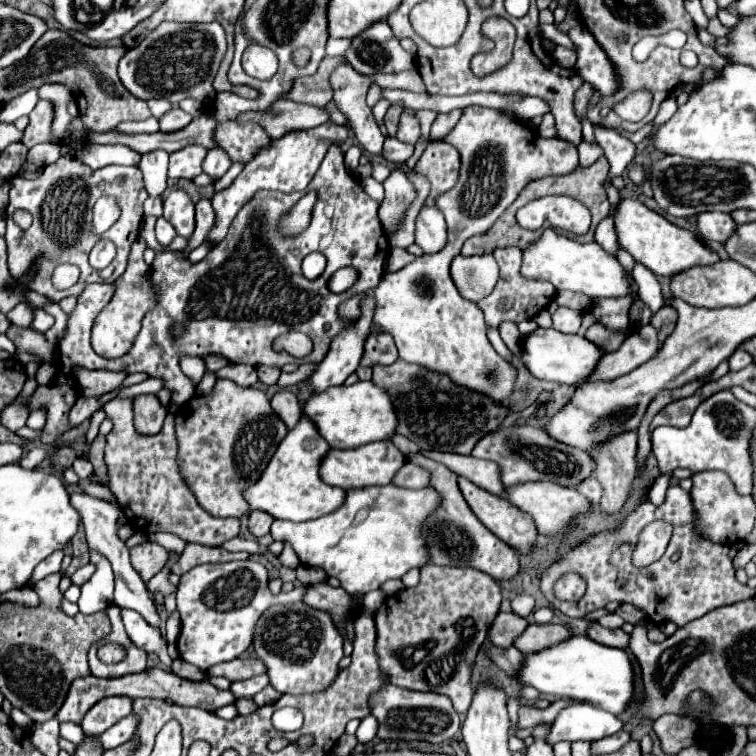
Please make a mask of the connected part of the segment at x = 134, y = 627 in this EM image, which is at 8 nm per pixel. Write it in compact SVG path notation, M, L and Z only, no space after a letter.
M121 610L121 616L123 616L123 624L125 624L129 638L141 650L145 650L149 654L157 654L157 658L163 662L163 666L170 670L173 660L168 655L168 642L163 638L161 630L151 628L151 624L147 624L143 620L143 616L139 616L135 610Z

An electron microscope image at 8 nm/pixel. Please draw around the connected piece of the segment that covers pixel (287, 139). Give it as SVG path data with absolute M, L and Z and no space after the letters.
M321 124L313 130L301 130L301 132L289 132L279 140L273 140L269 148L261 150L259 156L255 156L255 160L251 164L247 164L243 168L243 172L237 176L237 180L233 182L231 188L219 192L213 196L211 204L215 210L215 224L211 228L211 232L207 234L207 240L211 244L211 248L215 248L225 236L227 236L227 228L231 224L231 220L235 218L235 214L239 212L239 208L245 204L245 200L249 200L259 188L269 188L269 190L279 190L285 194L291 192L301 192L307 188L307 184L311 182L313 174L317 172L327 148L331 144L339 144L347 138L347 128L339 126L339 124Z

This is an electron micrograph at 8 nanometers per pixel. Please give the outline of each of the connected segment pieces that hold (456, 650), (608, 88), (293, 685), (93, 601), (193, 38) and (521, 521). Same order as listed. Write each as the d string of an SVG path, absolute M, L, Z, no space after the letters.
M425 564L415 588L387 596L375 610L375 652L381 672L395 686L445 694L453 700L457 712L467 712L471 704L471 670L499 604L501 588L491 576L475 568Z
M575 26L567 32L571 42L577 48L577 72L583 76L585 82L593 84L601 94L611 96L619 82L615 76L615 68L611 66L607 54L601 50L601 46L595 42L591 32L587 32L583 26Z
M305 602L287 606L271 606L263 612L255 624L253 650L263 660L269 676L269 684L281 694L307 694L325 690L339 672L339 660L343 658L343 640L337 638L331 614L311 608Z
M89 550L89 562L95 566L95 574L81 586L81 598L77 602L81 614L95 614L105 610L113 600L113 570L101 552Z
M163 22L137 48L127 50L119 62L119 78L123 86L141 100L163 98L179 104L183 98L193 98L209 104L215 98L213 78L223 60L227 42L225 32L217 22L211 24L177 24Z
M457 478L457 484L459 484L461 492L463 492L465 502L467 502L469 508L473 510L473 514L475 514L497 538L501 538L503 542L507 542L507 544L513 546L513 548L519 548L521 552L527 552L527 550L535 544L535 540L537 540L537 526L535 526L535 522L531 520L531 516L527 516L527 514L521 512L519 508L511 506L507 500L503 500L503 498L499 498L499 496L495 496L495 494L489 494L487 490L475 486L475 484L469 482L467 478Z

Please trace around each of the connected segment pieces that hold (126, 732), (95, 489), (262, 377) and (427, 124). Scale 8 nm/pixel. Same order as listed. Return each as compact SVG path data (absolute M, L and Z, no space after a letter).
M129 714L127 718L119 720L119 724L111 726L107 732L101 734L101 744L105 750L117 748L117 746L125 744L133 734L135 734L135 716Z
M81 480L81 484L79 484L87 494L91 494L91 496L95 496L95 498L101 498L101 500L107 500L109 504L119 504L117 500L115 500L115 496L109 492L109 488L105 488L105 486L99 486L99 484L95 484L95 482L89 482L89 480Z
M257 368L257 376L259 382L263 382L268 386L277 384L277 380L281 375L281 368Z
M419 110L417 112L417 118L421 122L421 134L423 134L423 138L429 138L429 130L431 130L431 124L435 122L437 114L439 112L435 112L435 110Z

